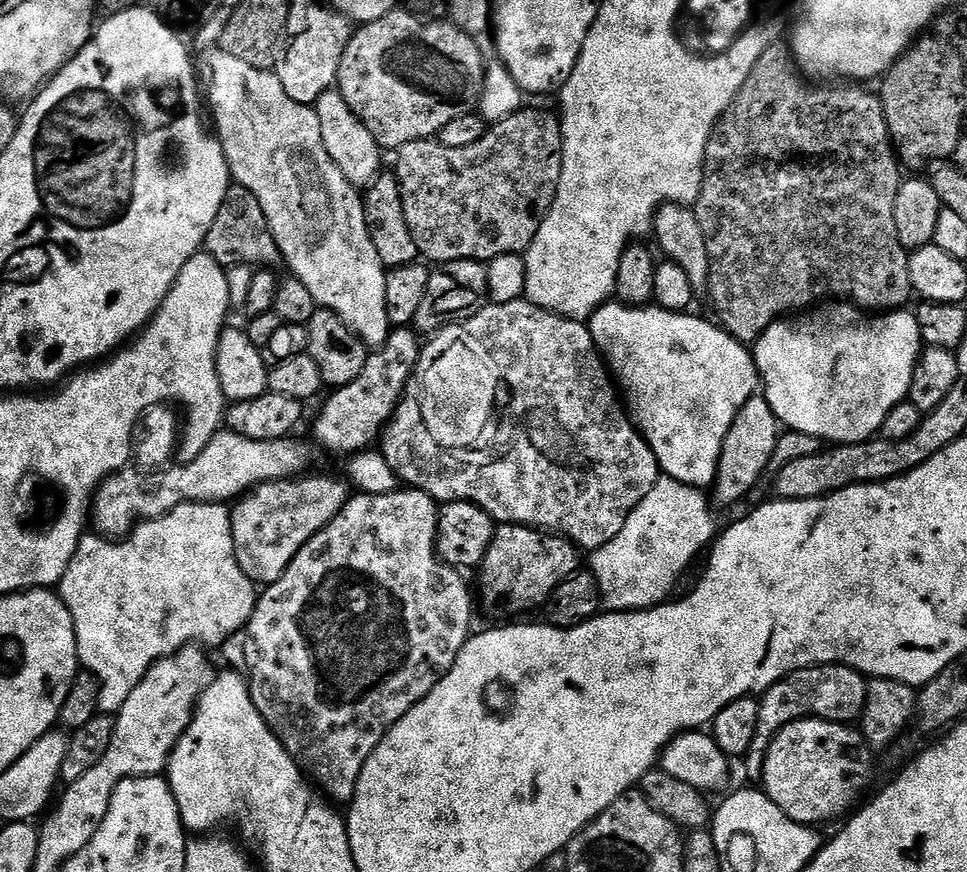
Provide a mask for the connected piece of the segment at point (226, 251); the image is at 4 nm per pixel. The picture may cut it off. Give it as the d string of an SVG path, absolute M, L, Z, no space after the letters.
M237 183L228 187L226 198L222 198L222 206L218 206L218 218L214 218L208 231L206 251L225 266L276 266L272 264L279 265L282 260L278 242L274 242L274 234L270 230L270 222L266 222L266 214L262 214L262 206L258 206L258 198Z

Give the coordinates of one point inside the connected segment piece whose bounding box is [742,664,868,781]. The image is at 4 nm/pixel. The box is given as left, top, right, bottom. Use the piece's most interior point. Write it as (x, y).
(826, 690)

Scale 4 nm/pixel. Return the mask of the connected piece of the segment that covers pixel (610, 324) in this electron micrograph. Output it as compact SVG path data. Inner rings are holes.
M609 302L597 308L591 320L587 321L587 326L596 343L596 349L604 357L604 363L608 365L608 371L622 393L622 400L632 423L636 425L636 429L641 432L644 439L648 441L648 445L654 450L656 460L660 463L661 473L678 482L686 482L695 488L708 490L715 485L718 462L722 454L722 442L726 442L726 434L730 434L730 426L734 426L734 418L738 414L738 410L742 410L742 406L746 406L746 402L751 396L757 395L758 373L753 353L745 345L741 344L739 340L735 340L729 332L725 332L719 323L713 322L711 319L709 319L710 321L699 320L698 317L692 315L668 312L665 308L655 306L629 306L619 302Z

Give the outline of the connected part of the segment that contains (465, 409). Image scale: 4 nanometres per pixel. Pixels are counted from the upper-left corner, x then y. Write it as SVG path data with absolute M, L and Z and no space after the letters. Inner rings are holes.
M458 324L446 325L429 340L432 341L421 347L416 368L412 371L412 376L418 376L418 394L424 402L428 432L446 446L470 444L480 436L488 418L494 394L494 376L482 360L476 358L472 344L466 342Z

